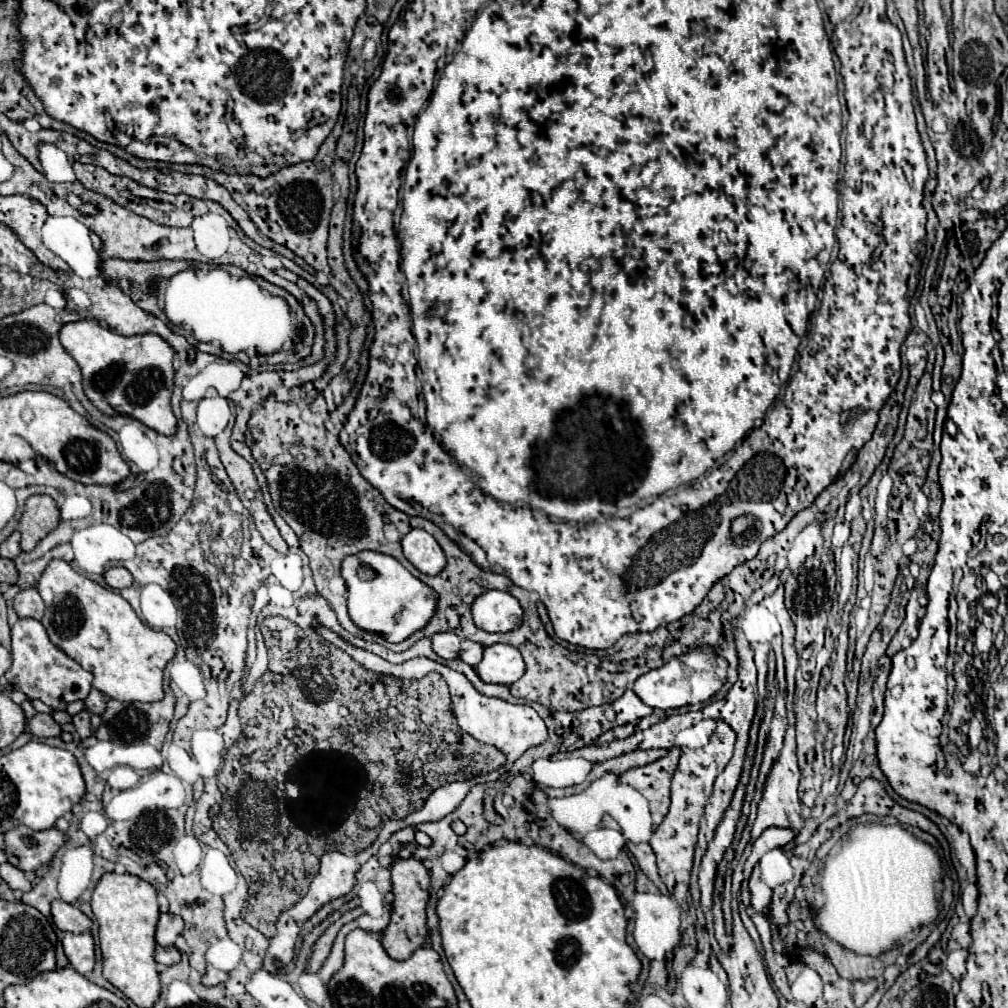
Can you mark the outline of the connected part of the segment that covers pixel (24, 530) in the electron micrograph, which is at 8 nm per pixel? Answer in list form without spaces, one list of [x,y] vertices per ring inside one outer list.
[[[30,496],[26,500],[26,510],[18,522],[22,534],[20,548],[30,552],[38,540],[52,532],[60,524],[60,510],[50,496]]]

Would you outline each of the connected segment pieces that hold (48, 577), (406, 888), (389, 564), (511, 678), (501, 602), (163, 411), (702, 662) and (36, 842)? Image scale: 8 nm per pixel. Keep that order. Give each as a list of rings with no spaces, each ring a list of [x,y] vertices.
[[[54,558],[38,582],[38,592],[46,604],[42,626],[50,642],[94,674],[92,686],[118,702],[158,702],[164,698],[164,666],[174,658],[174,640],[140,622],[132,606],[114,590],[102,588],[86,576],[74,572],[68,562]]]
[[[398,858],[390,866],[392,872],[392,894],[394,894],[394,904],[392,904],[392,920],[388,928],[382,932],[382,946],[386,954],[394,960],[406,960],[414,950],[418,950],[426,936],[426,902],[430,896],[430,874],[424,868],[424,864],[416,858]]]
[[[364,550],[346,556],[340,564],[340,574],[348,588],[348,616],[366,632],[376,632],[388,642],[402,642],[416,630],[422,630],[436,610],[438,596],[430,586],[414,578],[396,558]]]
[[[492,644],[484,648],[484,658],[476,666],[480,680],[488,684],[514,684],[524,674],[524,660],[510,644]]]
[[[488,590],[474,598],[472,618],[480,630],[510,632],[520,626],[522,608],[510,592]]]
[[[90,318],[64,324],[60,342],[80,364],[84,394],[100,412],[108,416],[132,416],[160,434],[174,434],[176,416],[170,408],[174,350],[160,336],[120,336]]]
[[[694,648],[680,658],[672,658],[666,666],[658,668],[658,670],[650,670],[648,674],[642,674],[634,682],[632,690],[650,708],[670,710],[670,708],[700,704],[700,702],[706,702],[708,698],[712,698],[720,690],[720,686],[724,684],[724,678],[726,678],[726,668],[728,668],[726,660],[716,656],[714,650]]]
[[[20,824],[4,832],[4,842],[8,862],[24,874],[32,874],[38,866],[52,860],[56,850],[66,842],[66,834],[56,828],[32,830]]]

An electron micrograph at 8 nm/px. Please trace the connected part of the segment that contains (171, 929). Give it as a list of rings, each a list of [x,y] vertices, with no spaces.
[[[160,914],[158,926],[156,926],[156,942],[160,946],[172,946],[174,940],[180,936],[182,928],[184,928],[184,922],[180,916]]]

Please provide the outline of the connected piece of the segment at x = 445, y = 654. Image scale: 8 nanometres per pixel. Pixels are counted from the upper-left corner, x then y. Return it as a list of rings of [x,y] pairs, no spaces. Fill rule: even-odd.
[[[444,632],[444,634],[434,634],[432,638],[432,650],[446,660],[458,658],[460,652],[460,638],[454,632]]]

